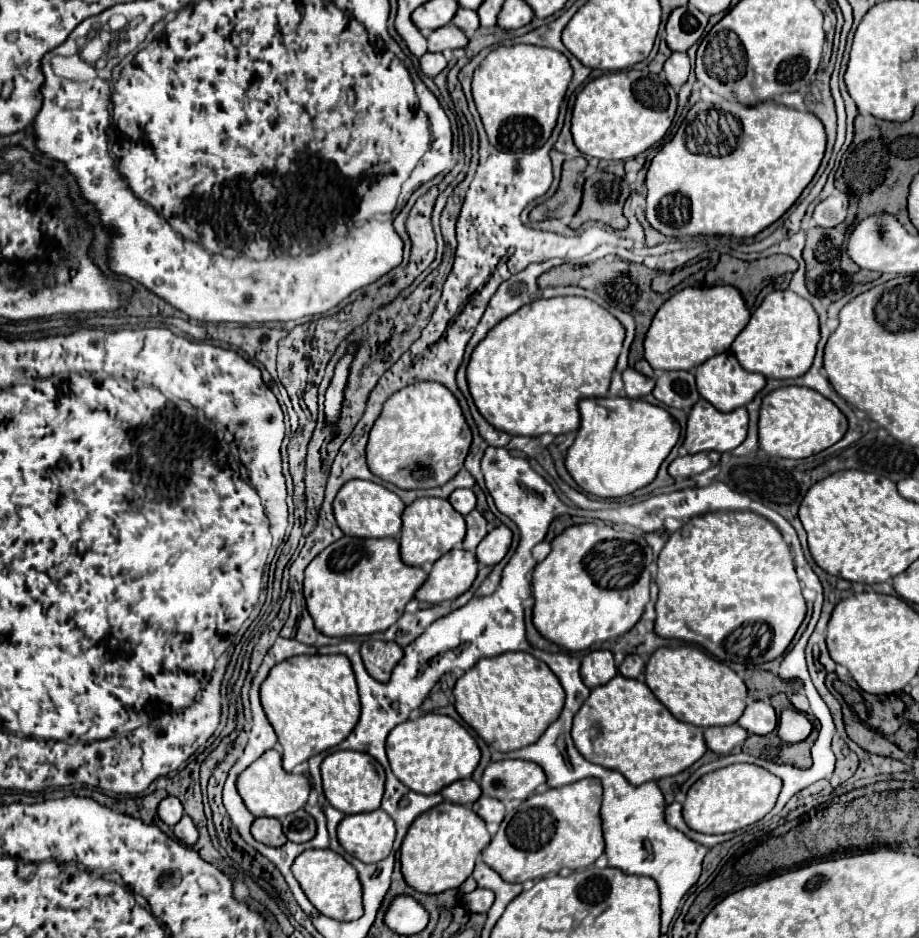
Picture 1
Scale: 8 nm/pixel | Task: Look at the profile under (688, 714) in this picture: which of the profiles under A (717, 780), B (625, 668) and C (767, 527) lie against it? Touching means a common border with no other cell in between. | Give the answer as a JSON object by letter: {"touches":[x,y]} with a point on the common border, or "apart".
{"A":"apart","B":{"touches":[644,669]},"C":{"touches":[709,653]}}

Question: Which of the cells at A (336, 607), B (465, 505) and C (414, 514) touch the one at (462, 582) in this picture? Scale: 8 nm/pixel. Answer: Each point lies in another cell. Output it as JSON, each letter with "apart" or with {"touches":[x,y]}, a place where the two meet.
{"A":{"touches":[421,585]},"B":"apart","C":{"touches":[446,553]}}

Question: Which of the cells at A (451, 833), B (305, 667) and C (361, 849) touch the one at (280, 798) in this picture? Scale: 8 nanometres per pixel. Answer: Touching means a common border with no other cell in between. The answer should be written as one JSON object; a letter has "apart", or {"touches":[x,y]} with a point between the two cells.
{"A":"apart","B":{"touches":[282,763]},"C":"apart"}

